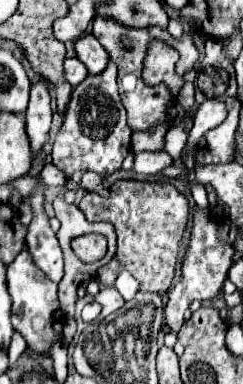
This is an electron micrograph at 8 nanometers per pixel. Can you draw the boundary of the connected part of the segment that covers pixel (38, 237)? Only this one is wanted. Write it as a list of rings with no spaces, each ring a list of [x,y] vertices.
[[[40,184],[30,198],[24,198],[24,202],[32,204],[34,218],[28,226],[26,234],[26,248],[34,260],[34,264],[52,280],[62,280],[62,250],[58,246],[56,232],[48,224],[48,216],[42,210],[44,204],[44,186]]]

